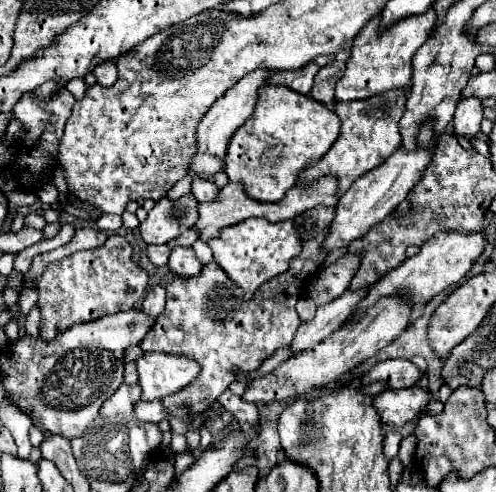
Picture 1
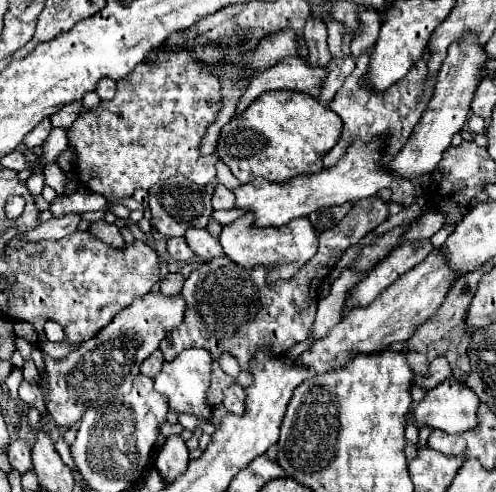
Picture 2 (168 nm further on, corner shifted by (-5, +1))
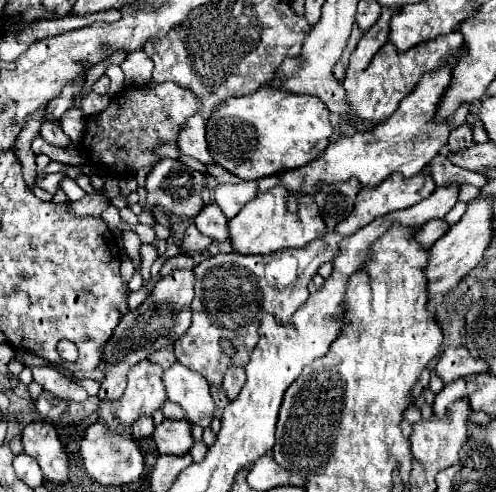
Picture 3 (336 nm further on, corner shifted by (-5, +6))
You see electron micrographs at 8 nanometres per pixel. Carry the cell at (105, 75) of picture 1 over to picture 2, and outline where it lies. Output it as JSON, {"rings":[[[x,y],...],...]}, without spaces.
{"rings":[[[101,78],[99,82],[97,82],[97,88],[95,88],[95,92],[97,92],[97,96],[101,98],[101,100],[111,100],[113,98],[113,94],[115,94],[115,80],[111,80],[111,78]]]}

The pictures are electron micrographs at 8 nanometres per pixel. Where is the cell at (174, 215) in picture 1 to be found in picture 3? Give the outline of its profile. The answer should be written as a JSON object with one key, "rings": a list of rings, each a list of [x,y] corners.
{"rings":[[[161,159],[151,173],[147,175],[147,203],[151,207],[161,207],[165,213],[169,215],[177,215],[183,219],[195,217],[201,209],[203,209],[203,199],[201,199],[201,191],[205,187],[205,175],[187,167],[181,161],[175,159]]]}

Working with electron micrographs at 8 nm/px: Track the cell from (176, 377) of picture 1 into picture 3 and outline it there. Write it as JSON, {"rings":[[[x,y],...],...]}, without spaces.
{"rings":[[[175,363],[163,371],[163,383],[169,401],[181,405],[191,423],[209,427],[215,405],[211,399],[209,383],[201,373],[195,373],[193,369]]]}

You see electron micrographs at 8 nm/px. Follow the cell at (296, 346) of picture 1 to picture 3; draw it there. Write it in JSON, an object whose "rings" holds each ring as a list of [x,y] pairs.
{"rings":[[[433,219],[433,221],[425,223],[413,237],[415,237],[415,241],[417,241],[419,245],[423,245],[423,247],[427,249],[427,247],[431,247],[447,229],[449,229],[449,225],[447,225],[443,219]]]}

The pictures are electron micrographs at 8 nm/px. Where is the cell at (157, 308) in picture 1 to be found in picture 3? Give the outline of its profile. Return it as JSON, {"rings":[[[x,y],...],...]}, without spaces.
{"rings":[[[175,255],[175,257],[167,259],[167,263],[161,269],[161,275],[165,277],[175,269],[193,269],[193,267],[195,267],[195,261],[193,261],[191,255]]]}

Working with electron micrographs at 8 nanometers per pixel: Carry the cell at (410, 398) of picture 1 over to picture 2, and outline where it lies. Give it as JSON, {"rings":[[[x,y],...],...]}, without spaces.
{"rings":[[[449,378],[429,390],[425,400],[413,410],[417,424],[439,428],[447,434],[459,434],[479,424],[479,396],[459,380]]]}

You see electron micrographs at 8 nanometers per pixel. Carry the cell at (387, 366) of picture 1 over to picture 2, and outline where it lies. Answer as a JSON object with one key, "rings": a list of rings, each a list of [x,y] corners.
{"rings":[[[439,356],[439,358],[435,358],[431,364],[429,364],[429,372],[427,372],[427,376],[425,378],[421,378],[421,376],[415,376],[415,384],[417,386],[425,386],[425,388],[435,388],[435,386],[439,386],[441,382],[445,382],[447,378],[451,378],[451,366],[449,366],[449,362],[447,362],[447,358],[445,356]]]}

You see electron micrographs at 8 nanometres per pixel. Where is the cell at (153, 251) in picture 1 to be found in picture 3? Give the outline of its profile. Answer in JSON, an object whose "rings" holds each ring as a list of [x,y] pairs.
{"rings":[[[189,225],[185,235],[183,235],[183,241],[181,241],[181,247],[179,247],[179,253],[195,253],[195,251],[205,251],[213,241],[205,235],[201,235],[197,231],[195,225]]]}

